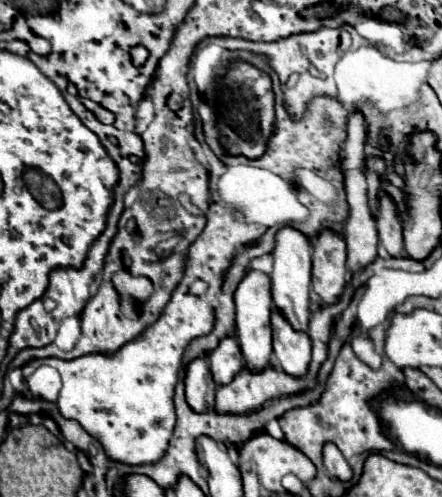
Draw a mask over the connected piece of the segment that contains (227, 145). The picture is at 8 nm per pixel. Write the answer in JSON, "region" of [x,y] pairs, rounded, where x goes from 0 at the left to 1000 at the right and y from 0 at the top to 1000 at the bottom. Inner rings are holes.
{"region":[[[525,123],[516,131],[511,151],[489,163],[480,215],[493,215],[493,268],[498,292],[511,312],[520,316],[557,316],[557,320],[588,320],[602,308],[606,284],[620,268],[620,183],[606,147],[588,143],[570,127],[557,123]],[[575,227],[588,231],[588,252],[579,252]]]}

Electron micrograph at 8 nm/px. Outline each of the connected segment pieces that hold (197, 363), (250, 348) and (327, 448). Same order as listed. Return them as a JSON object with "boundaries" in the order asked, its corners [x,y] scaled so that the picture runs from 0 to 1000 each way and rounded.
{"boundaries":[[[[443,718],[421,738],[421,807],[443,823],[448,831],[471,827],[484,819],[484,795],[489,795],[489,771],[480,763],[475,738],[466,718]]],[[[566,541],[552,561],[543,565],[534,590],[534,678],[543,686],[543,702],[552,714],[557,734],[570,746],[588,746],[606,738],[615,714],[615,662],[611,662],[611,622],[615,622],[615,594],[611,594],[611,557],[593,545]]],[[[747,887],[733,895],[733,940],[742,944],[747,960],[765,960],[774,968],[792,968],[792,960],[796,960],[796,944],[792,944],[787,928],[769,911],[769,903]]]]}

